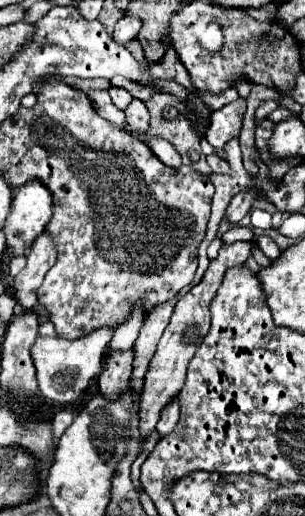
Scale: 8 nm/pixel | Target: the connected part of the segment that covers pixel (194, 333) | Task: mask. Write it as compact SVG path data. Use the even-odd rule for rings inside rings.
M235 242L235 244L225 244L219 250L219 256L209 264L203 280L193 286L175 306L175 312L171 316L171 322L165 330L165 334L161 336L157 350L151 358L149 370L145 374L145 382L143 382L143 390L141 390L141 398L139 398L139 446L143 446L143 442L147 440L147 436L155 430L157 422L159 422L159 414L161 410L179 394L179 390L185 384L185 372L187 372L187 364L193 358L195 350L201 346L203 338L207 336L209 330L209 322L211 322L211 314L209 314L209 302L215 296L219 282L223 280L223 274L227 272L227 268L231 266L239 266L243 264L253 250L253 242Z

